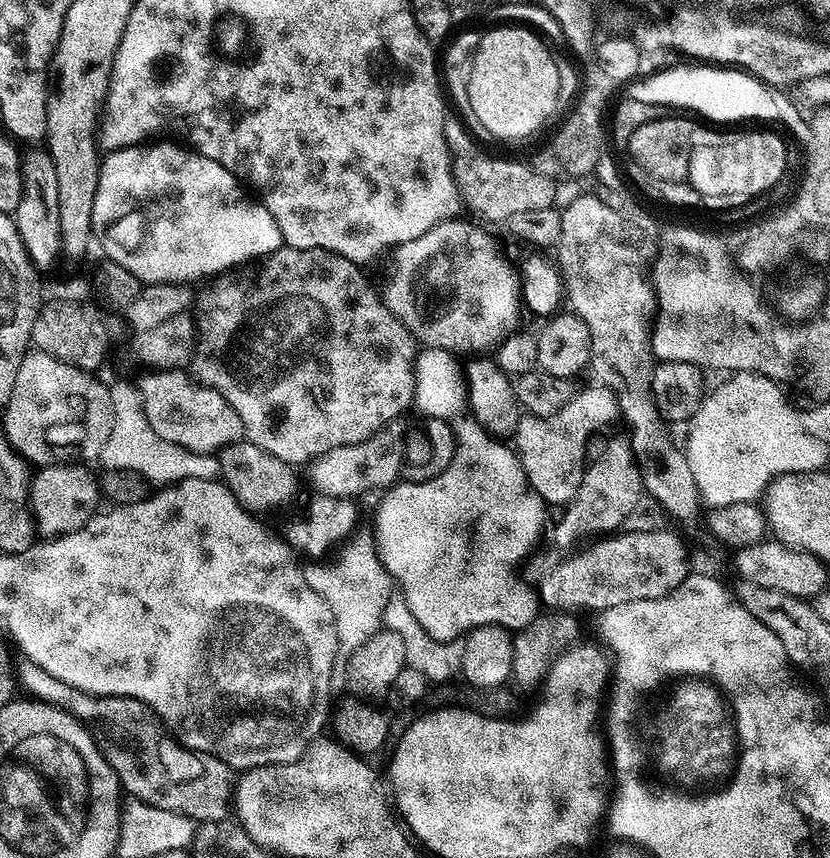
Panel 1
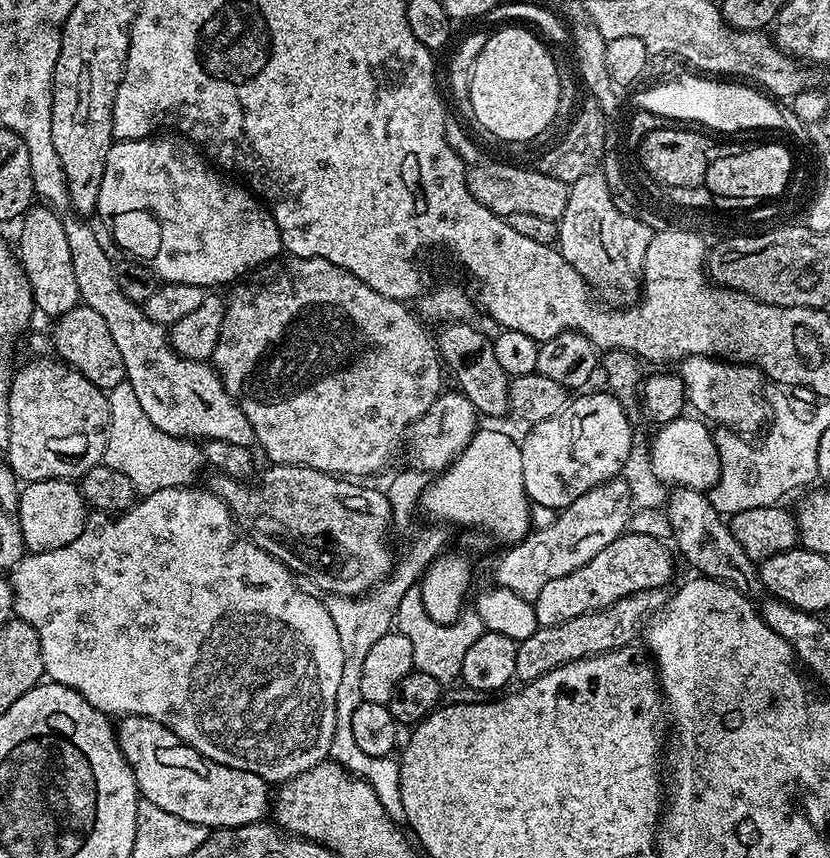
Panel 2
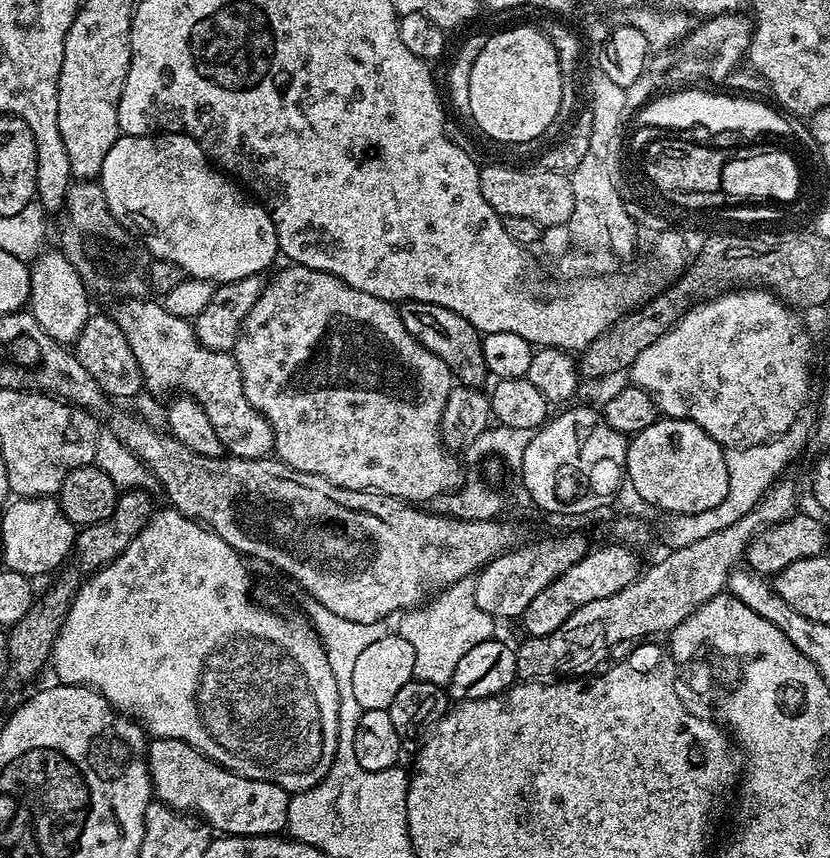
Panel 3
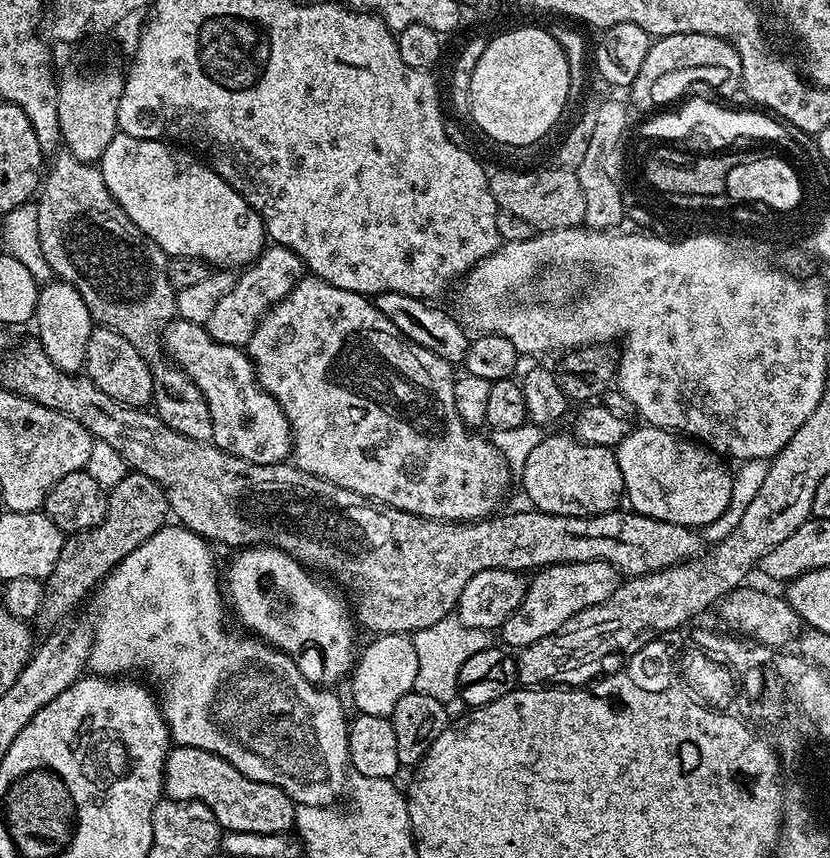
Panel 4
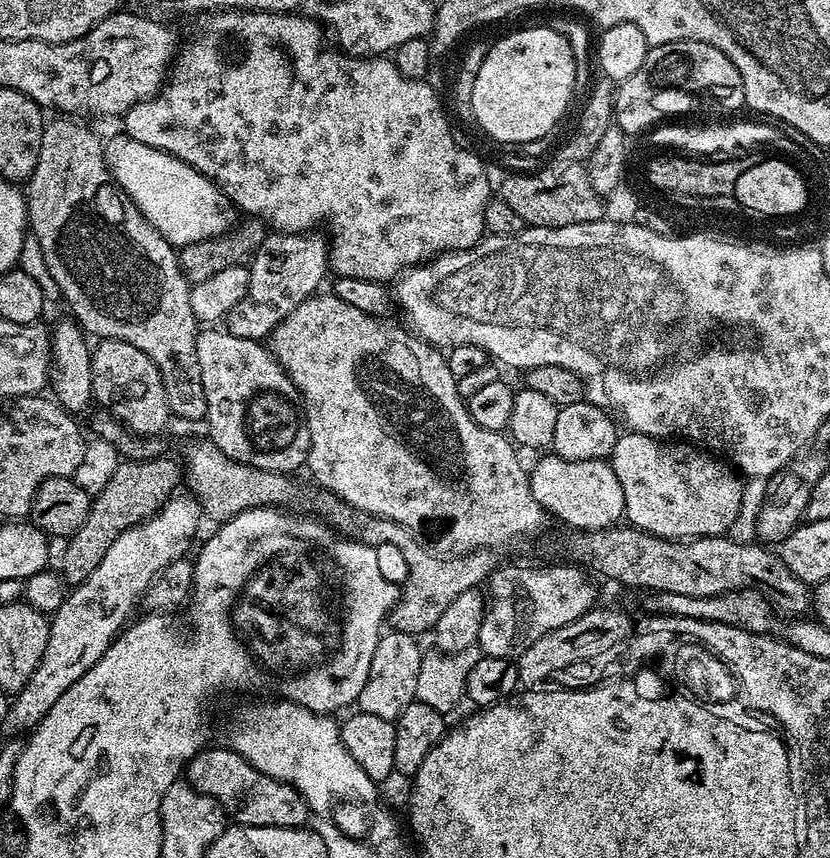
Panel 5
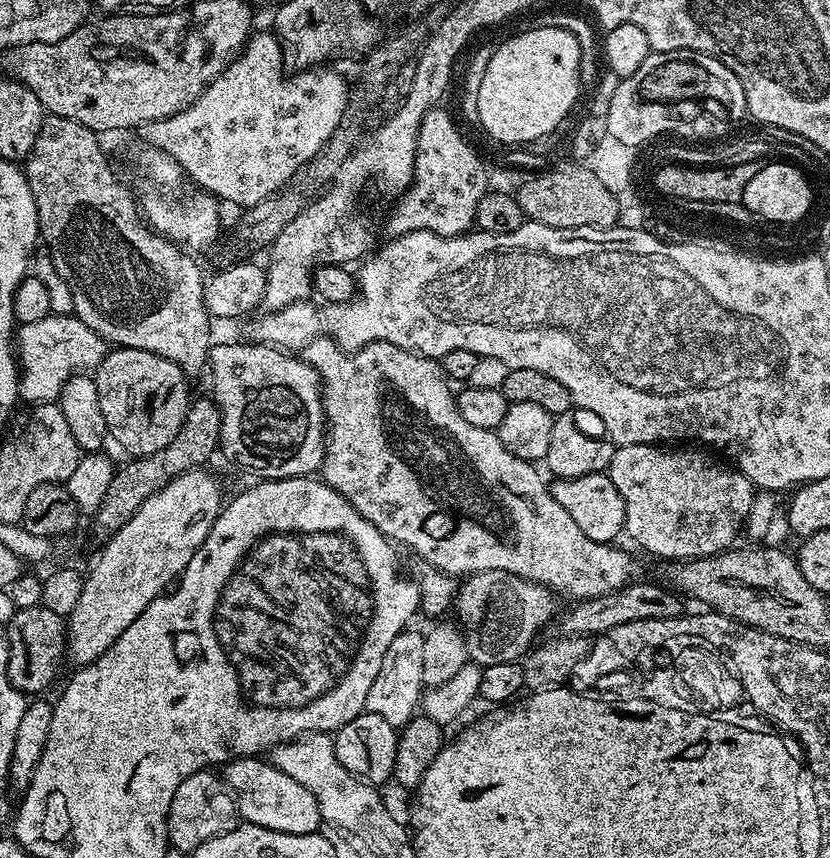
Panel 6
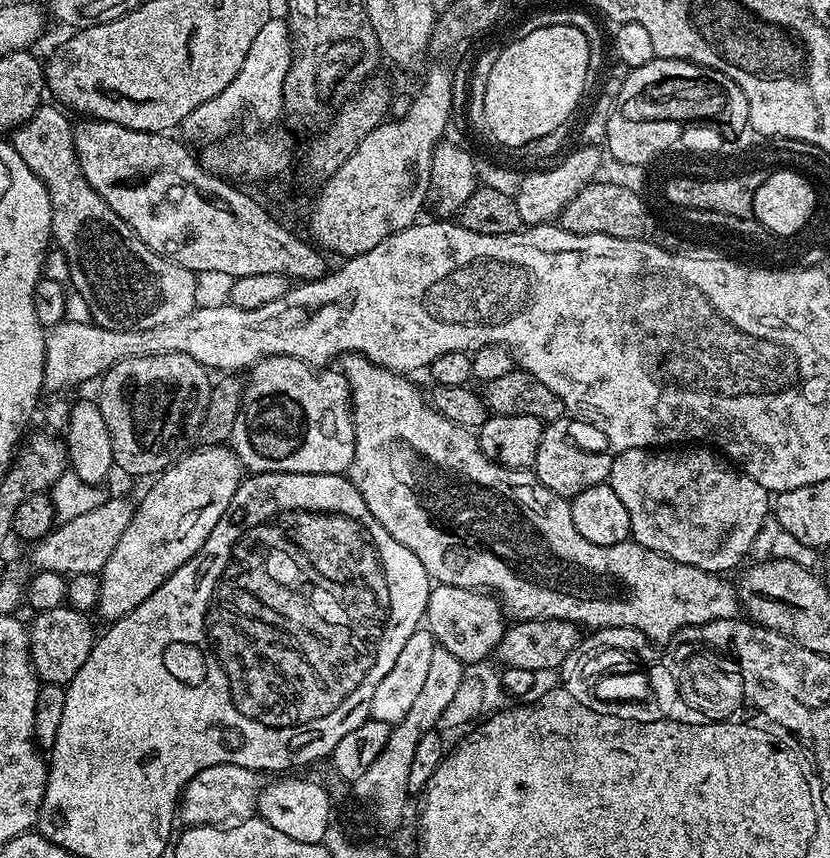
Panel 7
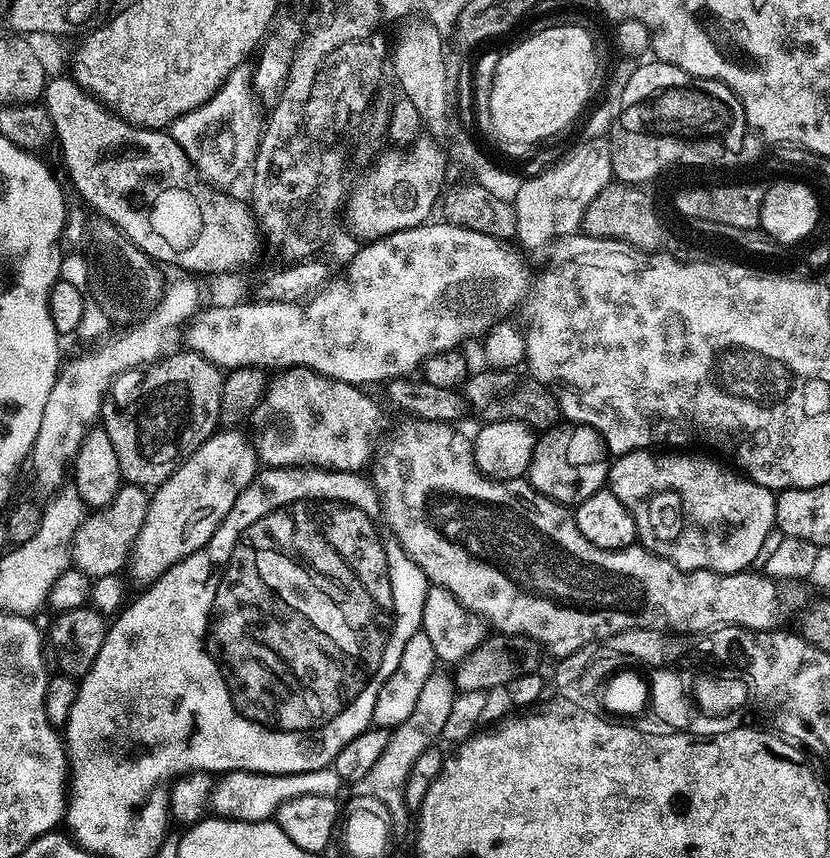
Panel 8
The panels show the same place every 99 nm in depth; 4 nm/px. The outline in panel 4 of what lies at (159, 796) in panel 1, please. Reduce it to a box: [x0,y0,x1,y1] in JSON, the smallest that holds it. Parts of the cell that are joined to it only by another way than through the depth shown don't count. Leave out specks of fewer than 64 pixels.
[164,747,296,834]

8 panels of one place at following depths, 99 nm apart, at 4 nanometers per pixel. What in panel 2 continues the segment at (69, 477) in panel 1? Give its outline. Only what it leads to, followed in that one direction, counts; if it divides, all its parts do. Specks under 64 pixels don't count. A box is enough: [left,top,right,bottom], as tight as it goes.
[20,480,90,553]

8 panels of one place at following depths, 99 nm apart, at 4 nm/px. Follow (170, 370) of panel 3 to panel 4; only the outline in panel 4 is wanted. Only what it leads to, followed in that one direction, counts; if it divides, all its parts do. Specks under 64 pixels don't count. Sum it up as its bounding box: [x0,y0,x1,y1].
[162,318,292,464]

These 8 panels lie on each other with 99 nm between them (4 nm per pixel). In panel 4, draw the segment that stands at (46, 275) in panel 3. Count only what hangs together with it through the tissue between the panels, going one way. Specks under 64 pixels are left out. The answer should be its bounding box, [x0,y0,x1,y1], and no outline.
[35,278,94,373]

